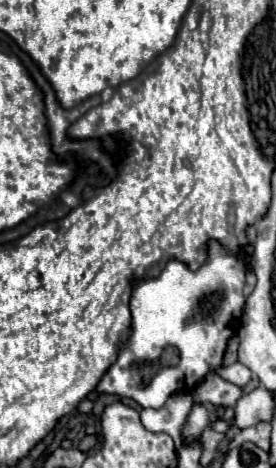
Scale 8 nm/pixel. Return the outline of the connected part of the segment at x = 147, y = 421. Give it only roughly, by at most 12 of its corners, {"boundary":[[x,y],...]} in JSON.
{"boundary":[[176,393],[162,409],[142,409],[148,431],[172,435],[182,448],[180,429],[194,401]]}

